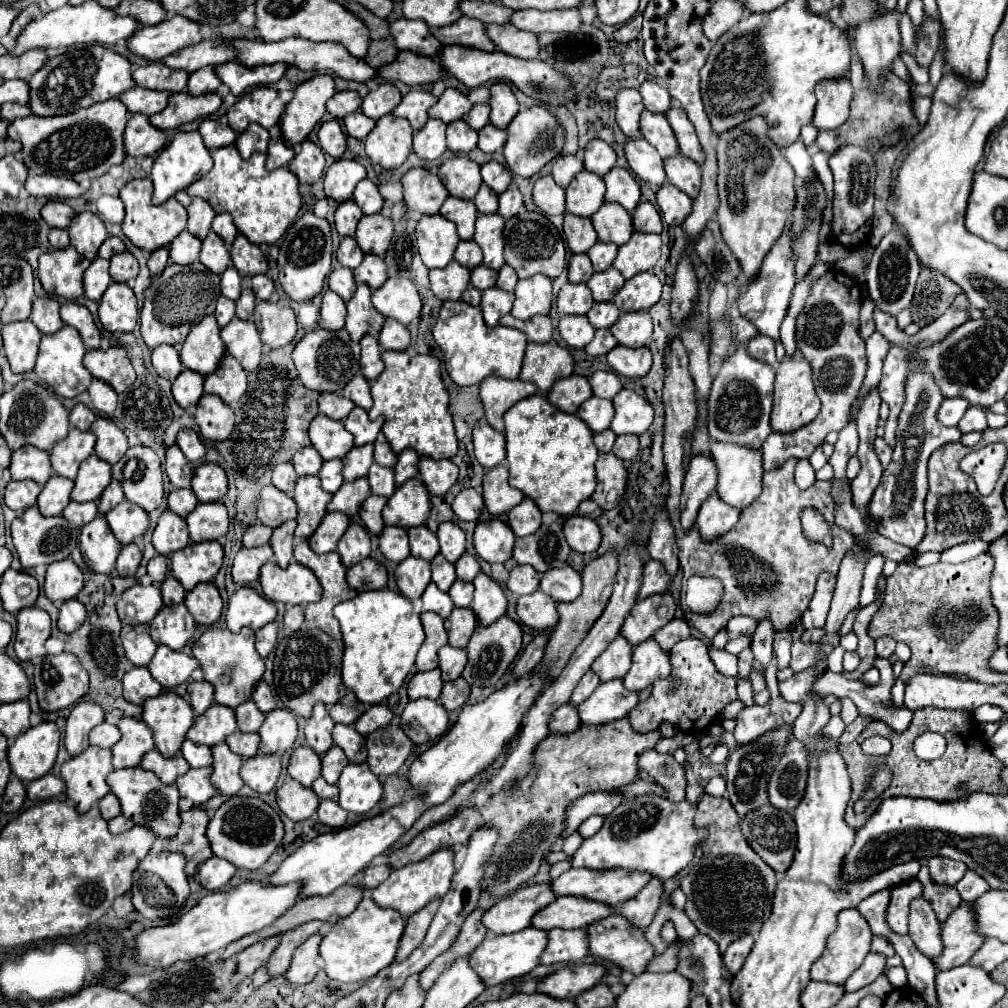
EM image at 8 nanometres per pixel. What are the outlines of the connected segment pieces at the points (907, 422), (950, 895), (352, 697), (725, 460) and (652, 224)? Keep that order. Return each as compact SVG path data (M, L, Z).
M912 374L906 386L906 404L900 414L898 432L896 432L896 448L892 456L892 464L884 470L882 482L876 488L870 512L878 518L878 534L890 534L890 540L904 546L918 546L924 538L926 520L924 520L924 498L928 494L928 478L926 478L926 462L928 456L942 444L960 442L962 432L958 428L942 426L936 420L936 410L942 402L942 394L934 380L926 374Z
M920 862L920 874L916 876L922 884L924 884L924 898L928 898L928 902L932 902L932 910L938 918L938 922L944 922L944 918L948 918L948 914L952 914L952 910L956 910L956 906L960 904L960 894L956 888L946 888L946 886L936 886L930 882L930 872L926 862Z
M348 692L344 698L340 698L340 702L330 706L330 716L334 722L354 724L364 710L366 710L366 706L356 698L356 694Z
M712 442L712 458L718 464L718 488L722 500L746 508L762 492L762 454L732 442Z
M642 200L636 206L636 210L632 212L632 220L634 220L636 232L654 232L654 234L662 232L662 218L660 218L658 210L646 200Z

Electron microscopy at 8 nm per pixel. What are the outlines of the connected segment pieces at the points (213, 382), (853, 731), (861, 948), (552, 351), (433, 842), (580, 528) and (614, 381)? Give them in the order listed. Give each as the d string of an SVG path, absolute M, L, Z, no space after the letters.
M230 354L224 356L216 372L208 374L204 380L204 394L218 394L226 404L238 402L246 388L246 372Z
M858 714L858 718L852 722L852 724L848 724L846 726L846 730L844 730L844 734L840 736L840 744L848 744L848 742L854 742L860 734L862 734L862 730L872 722L874 718L872 716L864 716L864 714Z
M856 908L842 910L840 916L838 916L836 932L828 938L824 954L812 966L812 974L810 974L812 980L844 984L852 976L852 972L860 968L860 964L864 962L866 954L870 952L870 940L872 940L872 932L870 932L868 922L864 922L864 916Z
M532 342L526 346L520 380L534 382L540 388L540 392L546 394L558 378L570 376L572 368L574 368L574 360L566 348L558 346L556 342L548 342L548 344Z
M628 716L608 722L608 726L580 726L572 734L548 734L536 748L536 760L530 774L518 782L518 786L490 798L480 810L462 808L460 814L420 832L408 846L390 852L386 864L390 868L402 868L410 862L424 860L440 846L452 848L464 844L478 826L492 826L500 830L500 838L494 848L494 858L486 868L482 888L494 896L512 894L530 882L552 844L560 838L566 806L586 792L604 792L636 782L640 778L640 754L654 748L660 738L660 730L644 734L632 730Z
M570 516L564 522L564 534L572 550L580 554L596 552L600 546L600 528L592 518Z
M598 370L590 376L590 386L594 396L598 398L614 398L620 390L622 390L622 382L614 372L606 372L606 370Z

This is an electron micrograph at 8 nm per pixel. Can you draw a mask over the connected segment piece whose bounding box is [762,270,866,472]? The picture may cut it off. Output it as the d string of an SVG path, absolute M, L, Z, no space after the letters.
M830 270L826 272L822 278L814 280L810 294L806 298L806 306L802 308L802 312L796 318L796 324L802 324L802 356L804 360L812 366L812 376L814 376L814 386L816 386L816 394L822 400L822 408L820 414L814 418L814 422L810 422L808 426L796 430L790 434L770 434L762 446L762 454L764 454L764 470L776 470L776 466L782 466L788 458L808 459L810 458L814 448L825 441L825 436L832 430L840 430L850 416L850 406L862 386L862 378L866 372L866 350L864 350L864 342L858 336L858 312L860 312L860 302L862 302L862 294L860 294L860 286L856 280L852 280L850 276L846 276L844 272L838 270Z

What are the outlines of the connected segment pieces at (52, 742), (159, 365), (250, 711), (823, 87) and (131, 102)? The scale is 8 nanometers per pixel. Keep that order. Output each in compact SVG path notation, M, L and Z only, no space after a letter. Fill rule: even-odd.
M40 722L26 730L8 746L8 762L12 774L22 782L32 782L48 774L56 762L60 730L54 722Z
M160 344L152 350L152 366L162 378L176 378L184 370L178 358L178 350L170 344Z
M246 700L236 708L236 720L240 732L258 732L264 722L264 714L256 708L254 700Z
M848 78L838 80L838 82L820 82L816 86L818 104L816 104L812 124L818 130L840 128L848 118L852 94L854 94L854 90L852 90Z
M134 86L120 94L120 100L126 104L130 114L140 112L146 116L164 110L164 106L168 106L168 98L170 98L168 90L144 90L140 86Z

